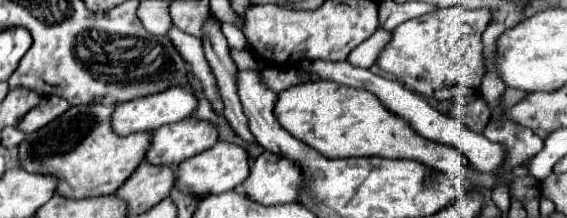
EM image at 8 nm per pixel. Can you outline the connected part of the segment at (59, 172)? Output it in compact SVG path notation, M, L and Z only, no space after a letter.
M101 102L69 108L47 126L29 134L17 146L19 168L25 172L55 176L55 194L71 200L113 194L141 164L149 146L149 134L139 132L131 136L115 136L109 126L111 112L113 106Z

